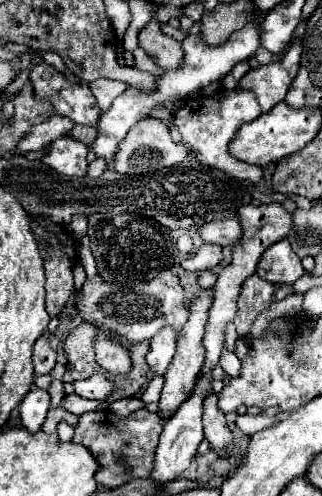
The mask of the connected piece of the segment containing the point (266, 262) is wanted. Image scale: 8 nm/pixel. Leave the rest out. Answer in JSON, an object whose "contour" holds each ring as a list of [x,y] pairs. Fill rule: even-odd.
{"contour":[[[280,240],[264,252],[256,274],[266,282],[282,284],[282,282],[296,282],[304,274],[304,268],[300,264],[298,254],[290,248],[290,242]]]}

